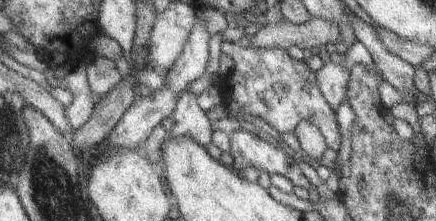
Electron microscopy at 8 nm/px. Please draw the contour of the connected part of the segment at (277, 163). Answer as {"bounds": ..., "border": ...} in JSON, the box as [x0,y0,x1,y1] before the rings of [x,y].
{"bounds":[227,128,310,187],"border":[[[233,128],[227,132],[230,138],[230,155],[234,159],[236,171],[248,169],[248,166],[255,167],[270,175],[286,177],[294,187],[310,187],[308,177],[302,173],[286,148],[274,148],[270,143],[243,129]]]}

